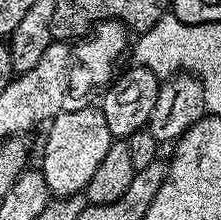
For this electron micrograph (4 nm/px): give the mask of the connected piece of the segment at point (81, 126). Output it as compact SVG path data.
M87 105L73 112L60 113L47 124L46 130L44 160L38 167L44 172L49 192L56 197L81 194L114 142L103 110Z

